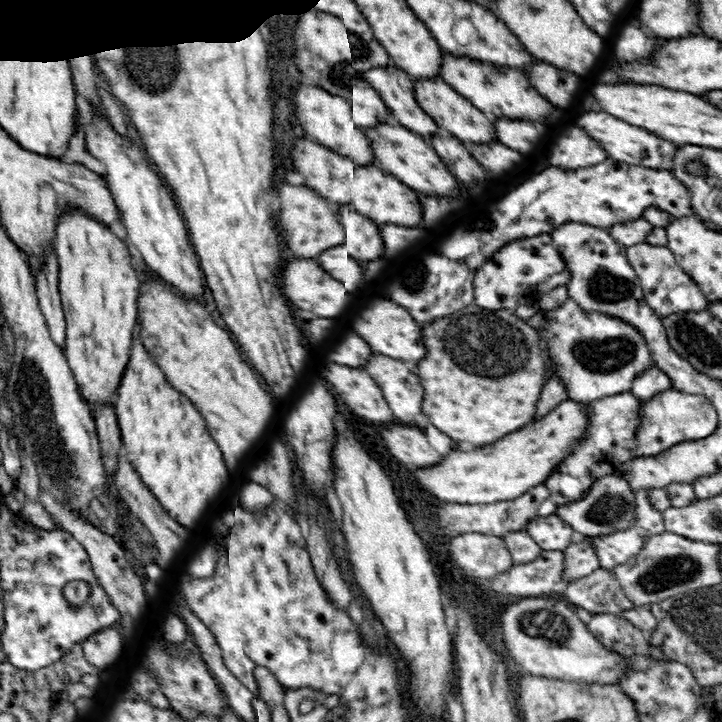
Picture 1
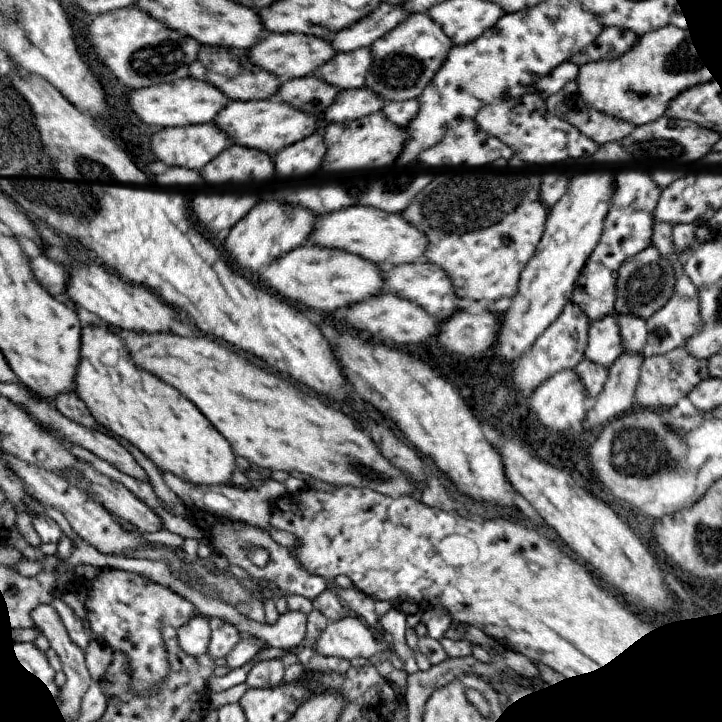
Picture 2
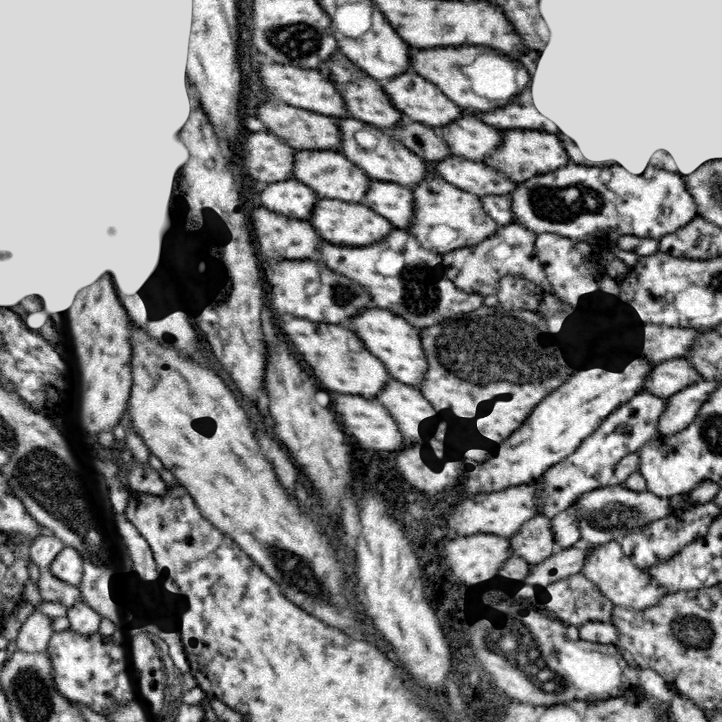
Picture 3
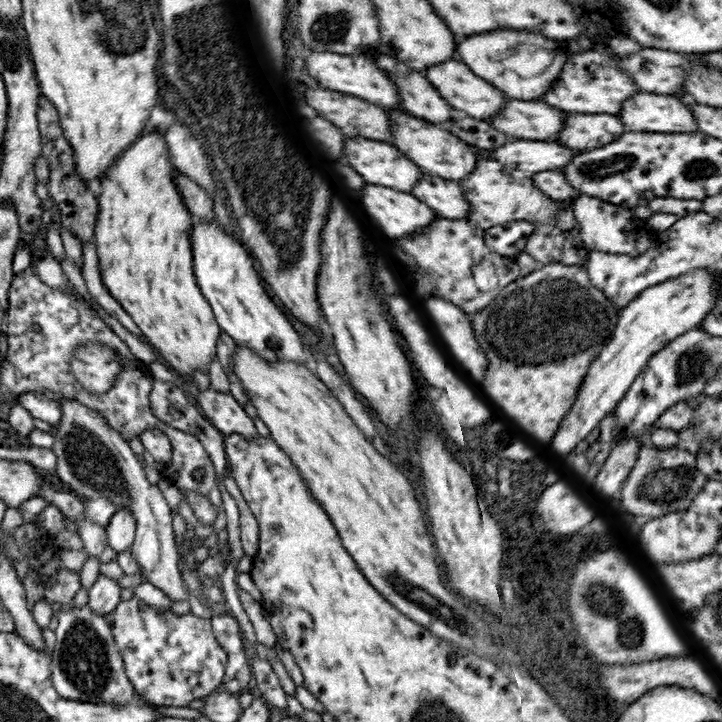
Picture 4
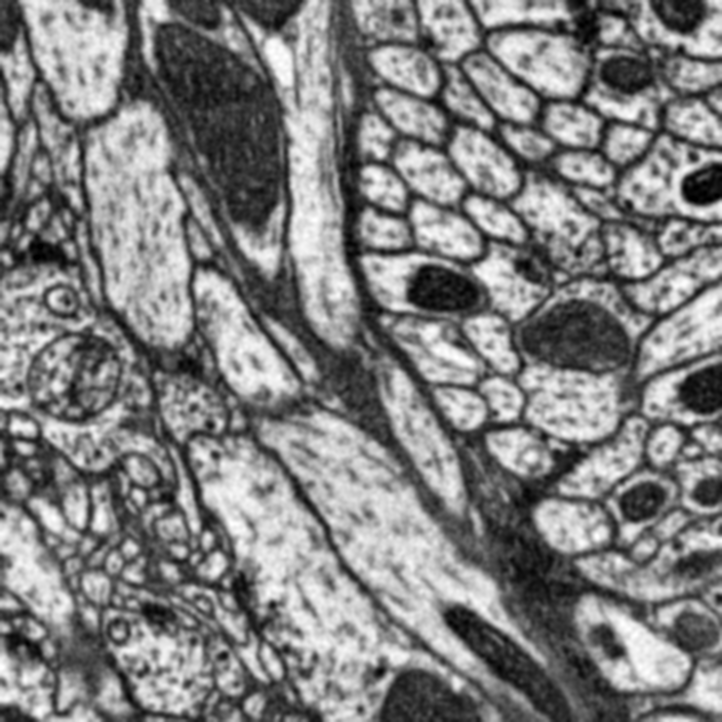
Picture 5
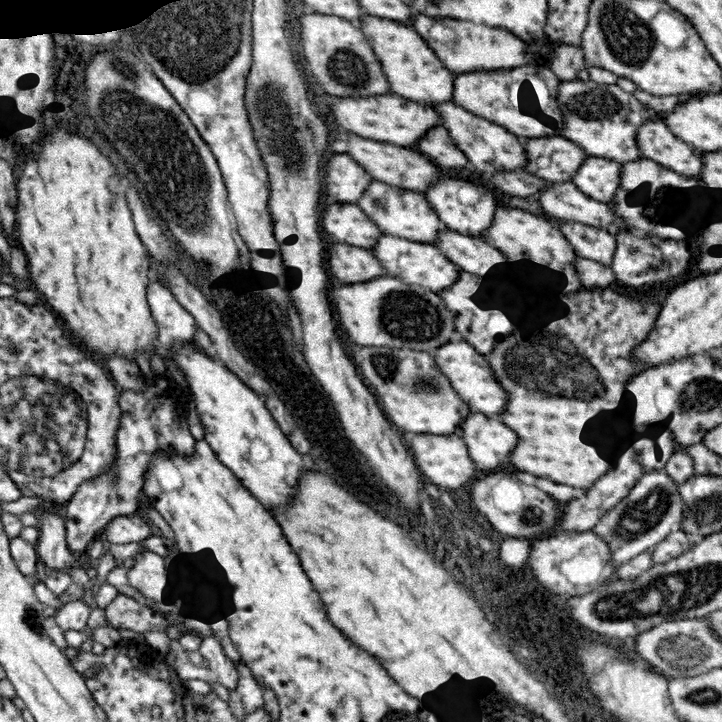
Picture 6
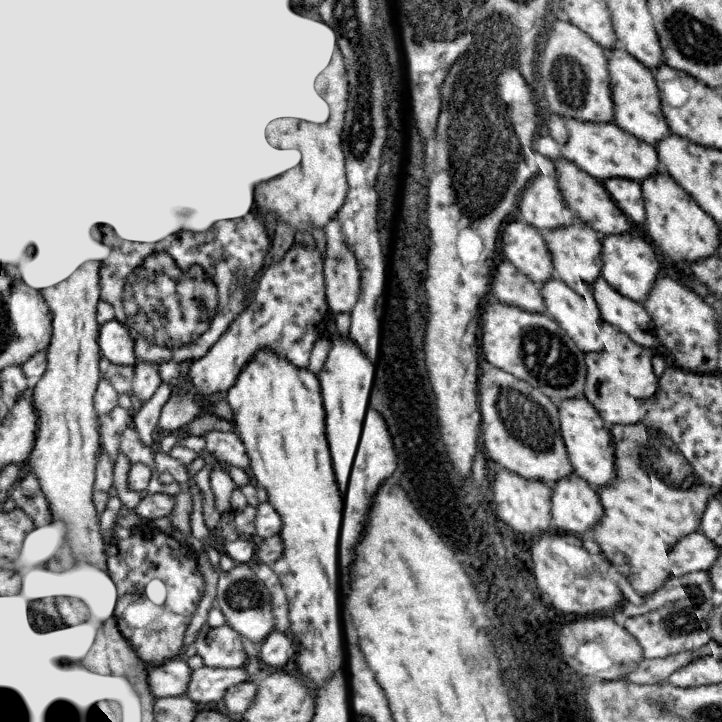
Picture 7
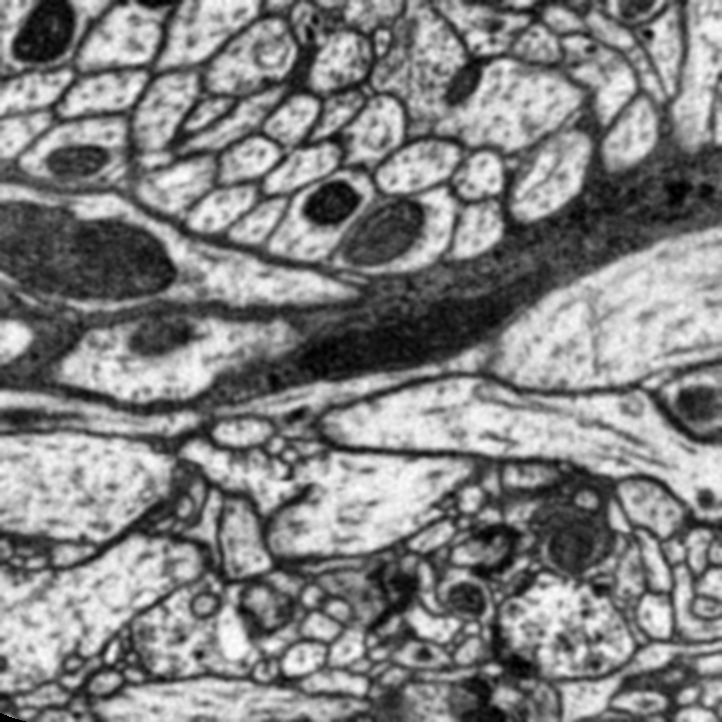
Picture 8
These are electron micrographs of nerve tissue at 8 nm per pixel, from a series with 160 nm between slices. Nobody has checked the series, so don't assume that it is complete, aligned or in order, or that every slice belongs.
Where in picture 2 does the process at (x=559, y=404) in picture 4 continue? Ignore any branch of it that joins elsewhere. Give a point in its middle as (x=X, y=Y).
(x=484, y=261)

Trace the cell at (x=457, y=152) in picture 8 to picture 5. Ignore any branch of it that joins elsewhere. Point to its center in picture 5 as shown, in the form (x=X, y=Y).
(x=490, y=333)

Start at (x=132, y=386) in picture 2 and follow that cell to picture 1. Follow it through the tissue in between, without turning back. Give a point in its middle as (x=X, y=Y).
(x=166, y=439)

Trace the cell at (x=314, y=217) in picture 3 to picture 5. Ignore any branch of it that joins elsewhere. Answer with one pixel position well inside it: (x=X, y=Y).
(x=450, y=235)

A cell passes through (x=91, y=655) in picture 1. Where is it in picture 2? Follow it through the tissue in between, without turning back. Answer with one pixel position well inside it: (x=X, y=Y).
(x=194, y=636)

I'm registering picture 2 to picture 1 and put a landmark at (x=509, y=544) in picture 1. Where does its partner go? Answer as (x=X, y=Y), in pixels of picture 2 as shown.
(x=562, y=384)

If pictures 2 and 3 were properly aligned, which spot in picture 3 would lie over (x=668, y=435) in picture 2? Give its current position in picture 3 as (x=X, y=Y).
(x=540, y=640)

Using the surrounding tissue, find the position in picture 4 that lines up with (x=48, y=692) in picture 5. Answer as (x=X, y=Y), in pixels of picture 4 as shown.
(x=51, y=674)

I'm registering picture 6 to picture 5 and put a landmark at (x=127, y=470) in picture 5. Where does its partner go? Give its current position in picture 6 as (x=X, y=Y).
(x=101, y=521)

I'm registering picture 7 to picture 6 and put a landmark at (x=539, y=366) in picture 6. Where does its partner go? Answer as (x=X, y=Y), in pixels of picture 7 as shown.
(x=636, y=448)

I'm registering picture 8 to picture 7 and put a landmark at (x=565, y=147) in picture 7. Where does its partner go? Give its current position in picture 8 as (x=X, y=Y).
(x=136, y=171)

